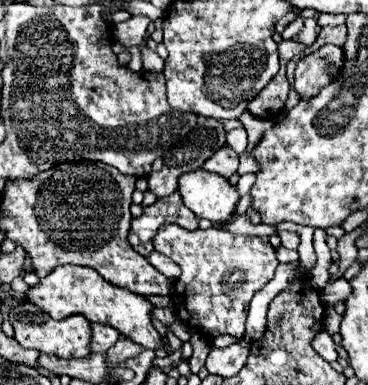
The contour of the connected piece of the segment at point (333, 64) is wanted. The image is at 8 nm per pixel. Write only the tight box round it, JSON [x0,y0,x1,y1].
[295,44,345,100]

